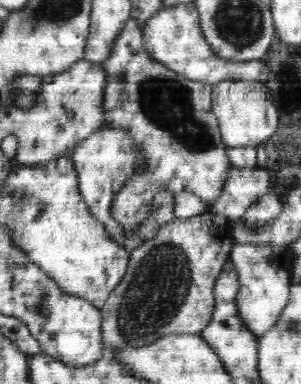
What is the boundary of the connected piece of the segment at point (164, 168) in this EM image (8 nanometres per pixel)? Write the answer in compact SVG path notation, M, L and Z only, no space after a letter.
M130 17L122 31L118 33L111 55L100 66L106 72L104 89L104 123L102 126L124 128L130 132L140 155L146 158L144 167L134 173L112 202L112 220L124 228L124 233L133 232L148 215L150 204L160 191L170 191L175 195L182 192L194 193L202 202L212 204L222 196L222 185L228 177L231 163L227 156L228 146L223 142L217 117L212 112L212 84L192 81L186 76L166 68L162 63L152 60L146 52L143 28Z

